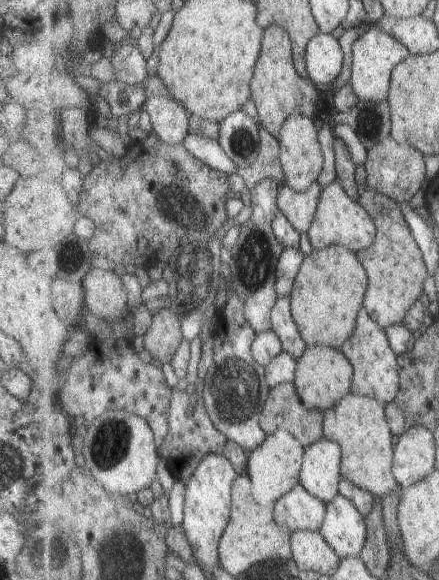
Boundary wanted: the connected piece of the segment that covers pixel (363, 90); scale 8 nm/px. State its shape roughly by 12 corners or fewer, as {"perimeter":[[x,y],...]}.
{"perimeter":[[374,26],[355,45],[356,93],[382,103],[413,51]]}

